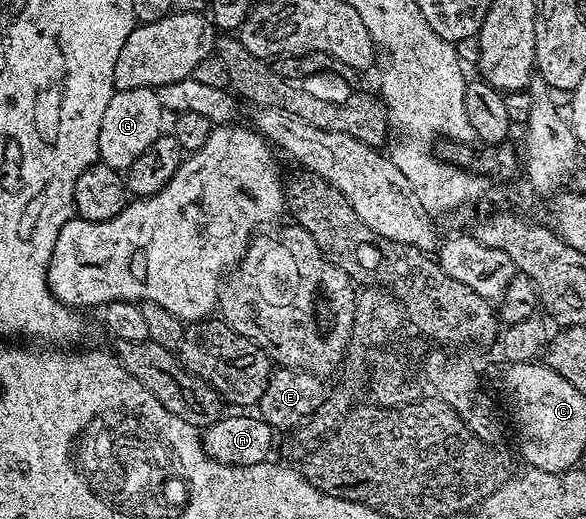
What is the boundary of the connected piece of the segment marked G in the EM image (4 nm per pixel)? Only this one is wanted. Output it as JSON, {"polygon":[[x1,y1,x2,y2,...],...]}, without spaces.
{"polygon":[[140,87,113,91,108,97,99,129,99,161,116,171,127,171,130,164,142,156,142,153,146,152,154,140,164,132,164,118,166,112,157,98,155,89]]}

